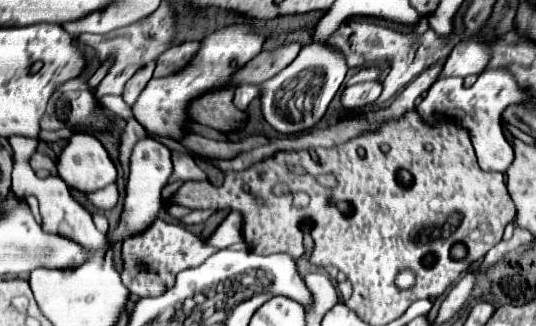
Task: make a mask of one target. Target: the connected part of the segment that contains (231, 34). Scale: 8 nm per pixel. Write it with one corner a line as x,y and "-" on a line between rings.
230,26
224,28
220,32
210,34
204,42
202,42
202,50
200,54
192,60
192,64
188,64
186,68
178,70
172,76
166,78
152,78
148,82
148,86
144,88
144,92
138,96
136,104
132,106
134,118
148,128
154,134
166,136
166,138
174,138
178,140
182,136
184,124
188,122
184,108
190,100
202,96
204,92
212,90
214,86
222,86
228,82
228,78
232,76
232,66
230,62
236,60
240,66
246,64
250,58
254,58
260,48
262,48
262,40
258,34
252,34
246,26

